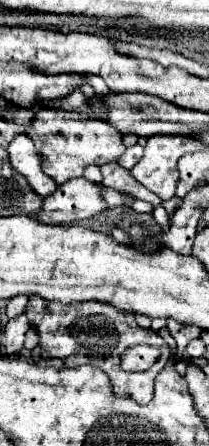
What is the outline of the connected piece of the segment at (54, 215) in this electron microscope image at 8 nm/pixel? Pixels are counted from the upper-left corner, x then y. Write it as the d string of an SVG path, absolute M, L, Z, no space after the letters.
M85 177L71 179L43 199L43 207L37 219L45 225L69 225L101 213L105 201L99 195L99 187L89 183Z

